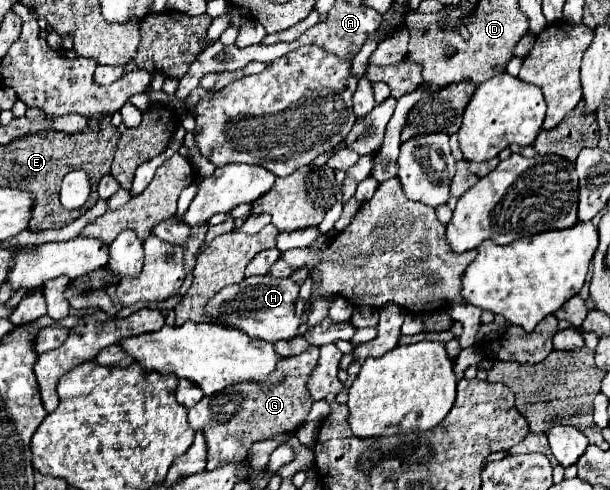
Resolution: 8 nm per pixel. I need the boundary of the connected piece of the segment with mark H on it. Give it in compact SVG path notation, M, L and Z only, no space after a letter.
M252 276L246 278L238 286L226 286L218 296L210 300L206 312L222 326L228 328L242 328L252 338L264 342L278 342L278 340L292 340L298 336L298 328L302 318L296 316L294 304L298 298L300 286L292 278L274 278L274 276Z

